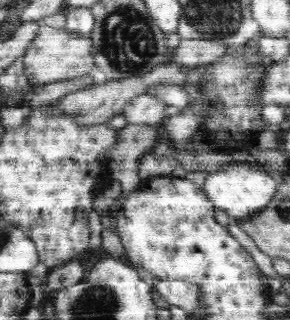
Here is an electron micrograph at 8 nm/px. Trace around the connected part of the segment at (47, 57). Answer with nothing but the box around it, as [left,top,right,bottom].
[22,26,95,87]

